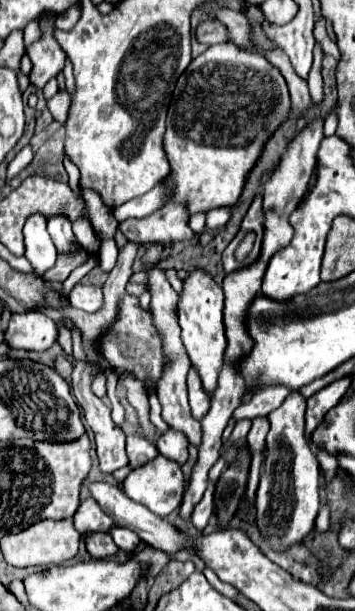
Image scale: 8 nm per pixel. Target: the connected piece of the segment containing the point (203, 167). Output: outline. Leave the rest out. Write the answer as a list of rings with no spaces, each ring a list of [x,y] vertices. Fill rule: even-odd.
[[[233,43],[211,45],[195,57],[179,77],[173,101],[175,129],[167,123],[163,137],[173,187],[159,183],[143,197],[121,205],[117,209],[119,219],[141,219],[175,201],[187,205],[189,215],[235,205],[263,143],[283,123],[291,107],[287,83],[279,69],[263,55],[239,49]]]

